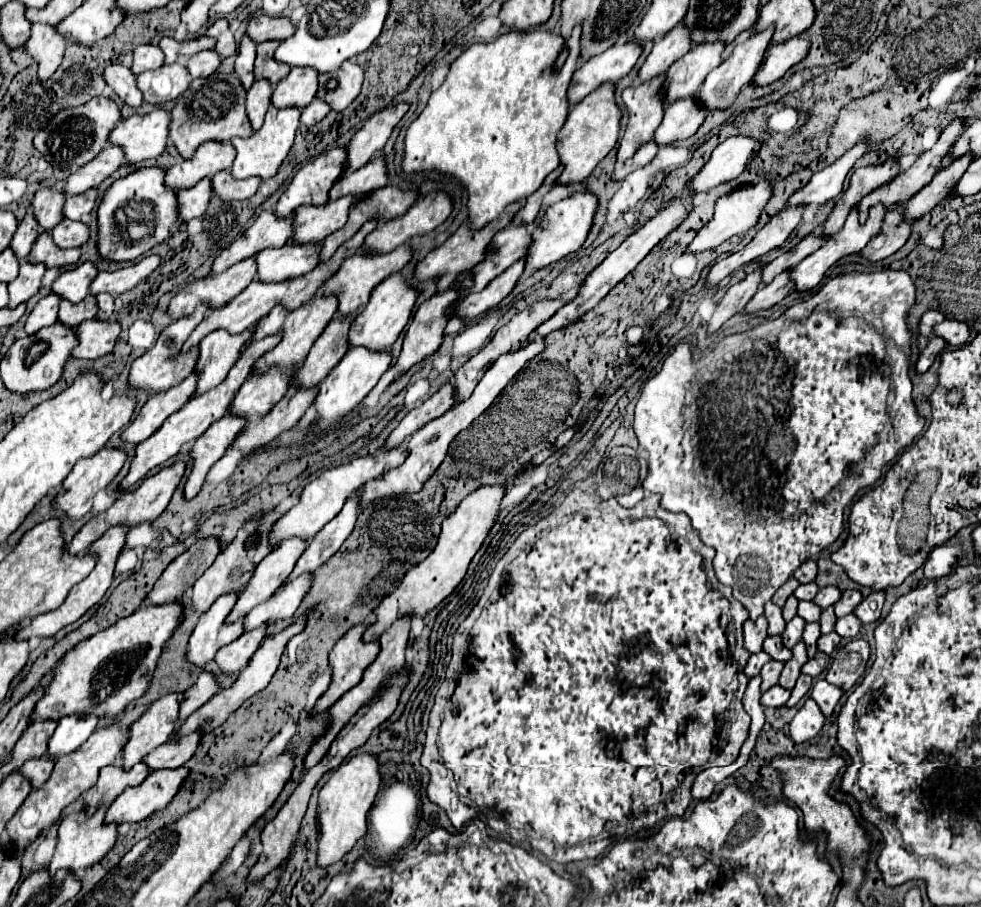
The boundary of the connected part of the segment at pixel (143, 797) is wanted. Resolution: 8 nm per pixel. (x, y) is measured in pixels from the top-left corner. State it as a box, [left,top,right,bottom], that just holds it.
[106,769,190,821]

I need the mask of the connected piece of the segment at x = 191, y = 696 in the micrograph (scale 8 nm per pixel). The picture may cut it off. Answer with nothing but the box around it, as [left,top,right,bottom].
[180,671,218,723]

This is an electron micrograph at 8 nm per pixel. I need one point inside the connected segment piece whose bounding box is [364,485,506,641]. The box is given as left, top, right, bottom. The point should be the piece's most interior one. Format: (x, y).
(430, 582)

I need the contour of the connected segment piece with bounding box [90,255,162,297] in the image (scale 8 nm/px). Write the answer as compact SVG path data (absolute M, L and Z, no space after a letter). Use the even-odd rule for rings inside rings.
M150 255L150 257L144 257L140 263L128 265L124 269L118 269L112 273L106 273L106 271L98 273L94 283L90 283L90 295L110 293L110 295L118 297L124 291L136 287L140 281L144 281L160 263L162 263L162 259L158 255Z

